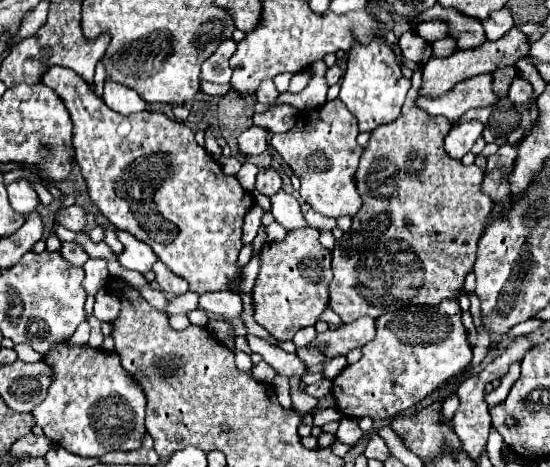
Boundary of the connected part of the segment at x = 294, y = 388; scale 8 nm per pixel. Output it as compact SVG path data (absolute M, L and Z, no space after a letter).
M292 376L292 378L289 379L292 406L295 410L312 414L317 407L318 400L302 391L299 386L300 382L300 376Z

